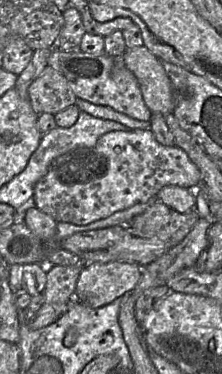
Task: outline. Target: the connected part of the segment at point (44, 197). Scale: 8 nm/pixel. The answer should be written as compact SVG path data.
M128 128L102 135L93 147L76 147L55 158L46 174L35 184L32 199L39 210L55 221L83 226L137 203L144 203L166 186L174 185L194 190L198 187L199 179L198 167L183 149L160 144L151 129Z

